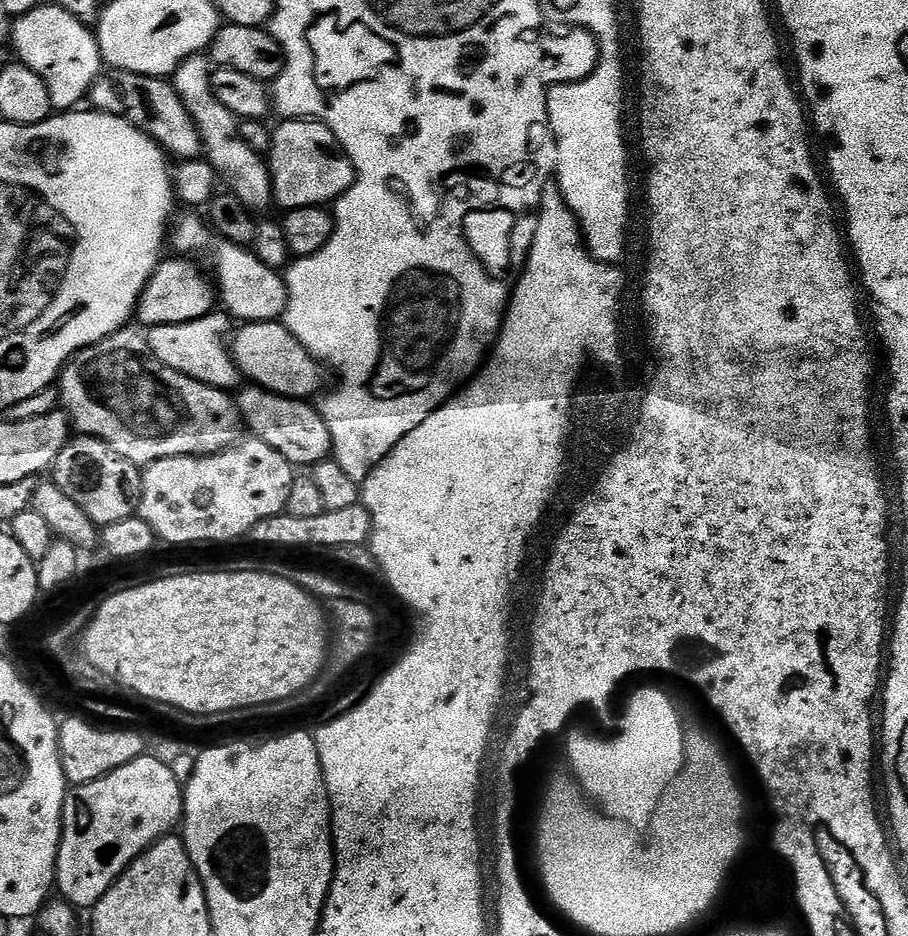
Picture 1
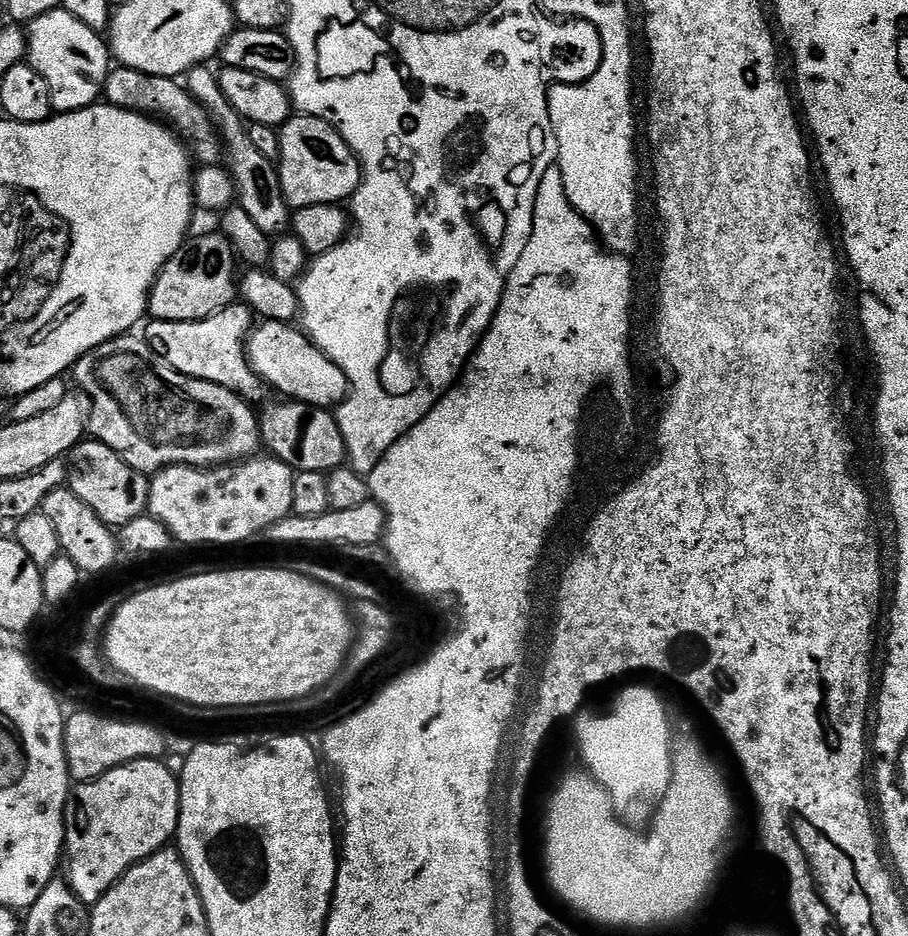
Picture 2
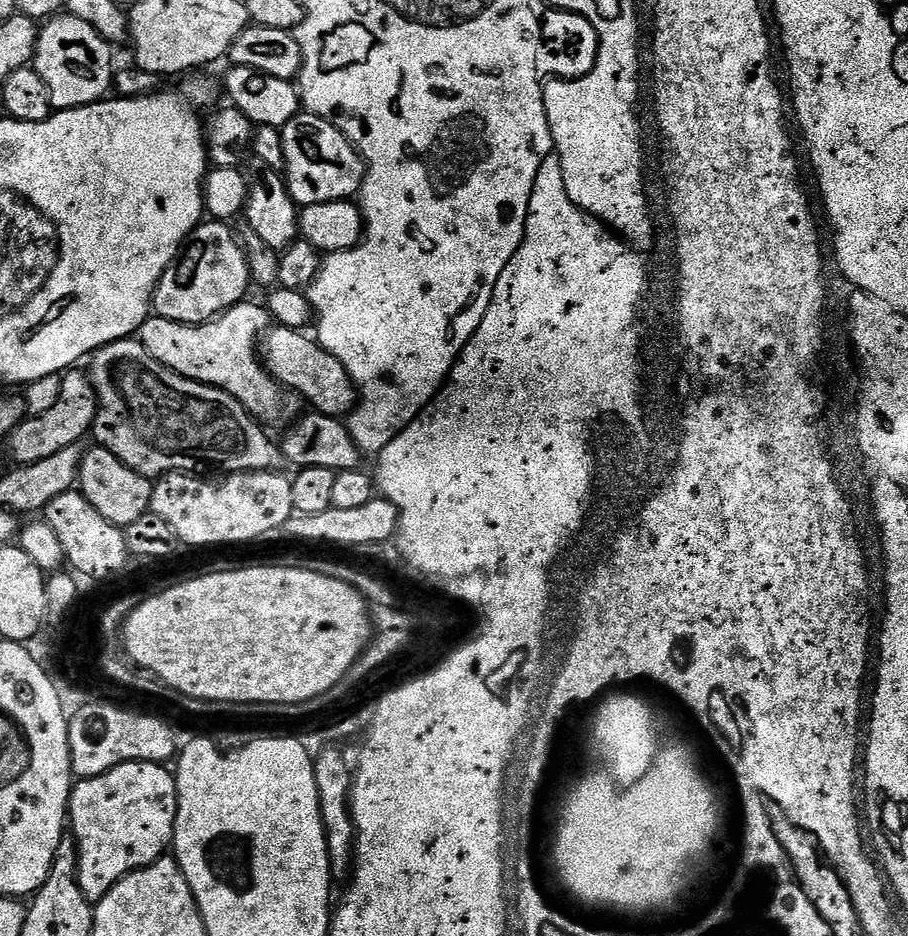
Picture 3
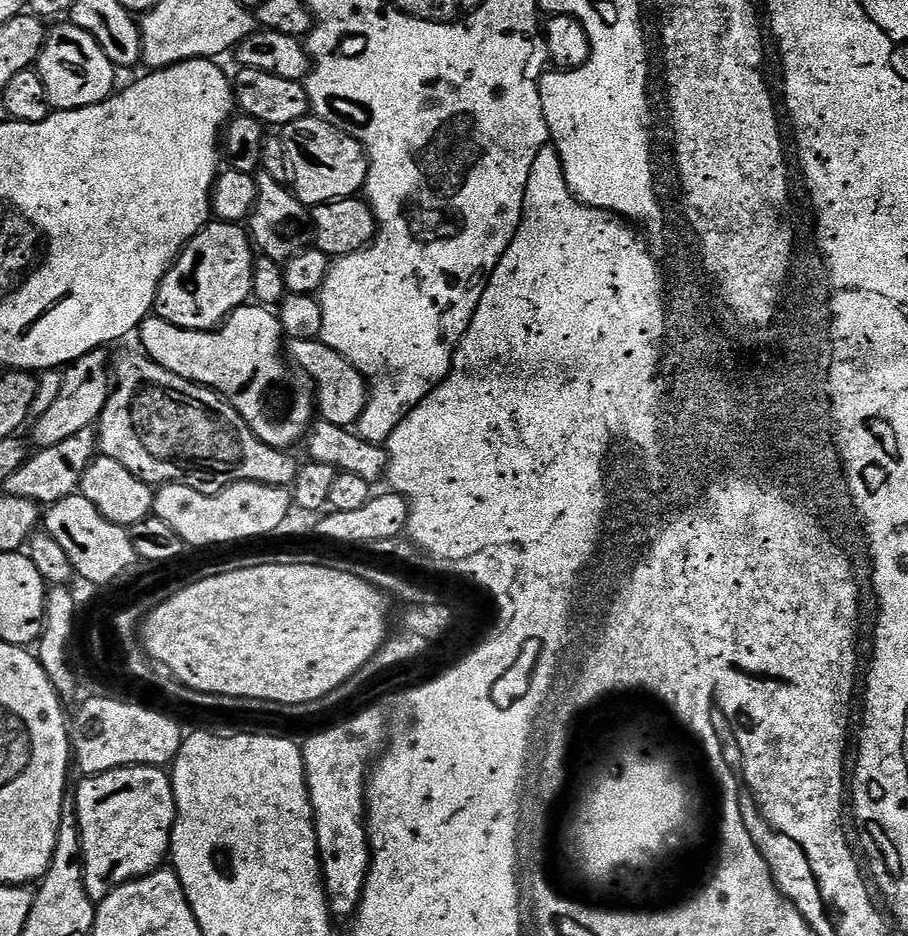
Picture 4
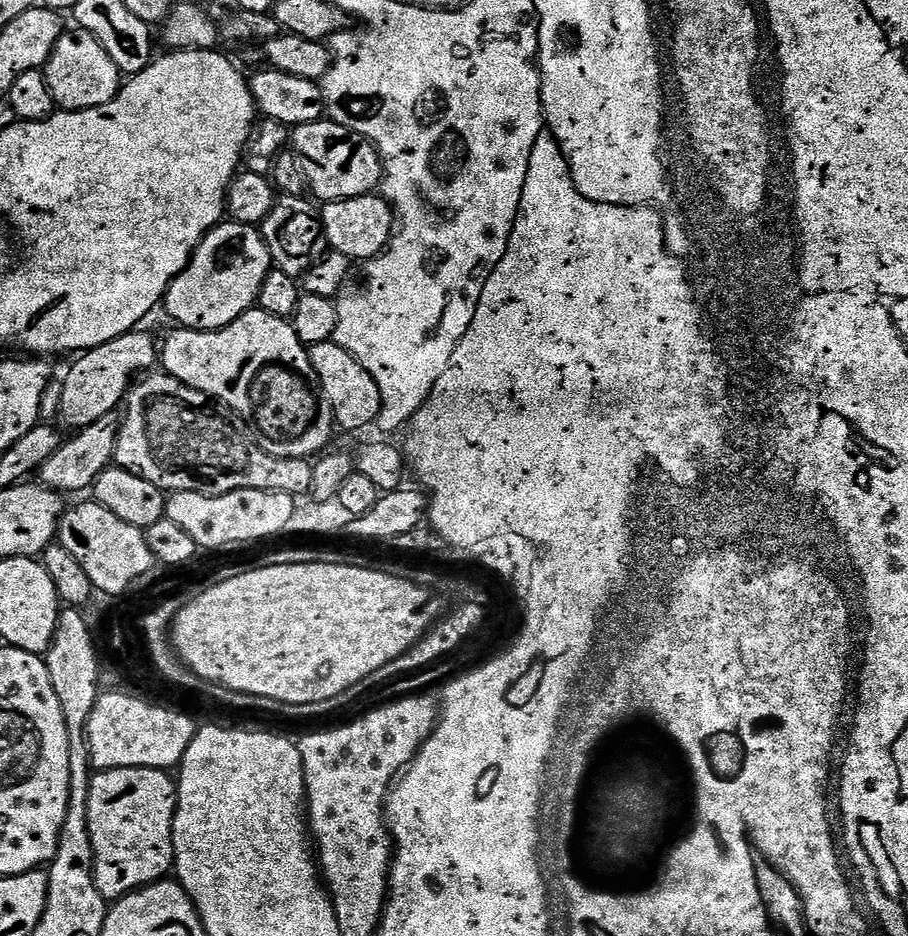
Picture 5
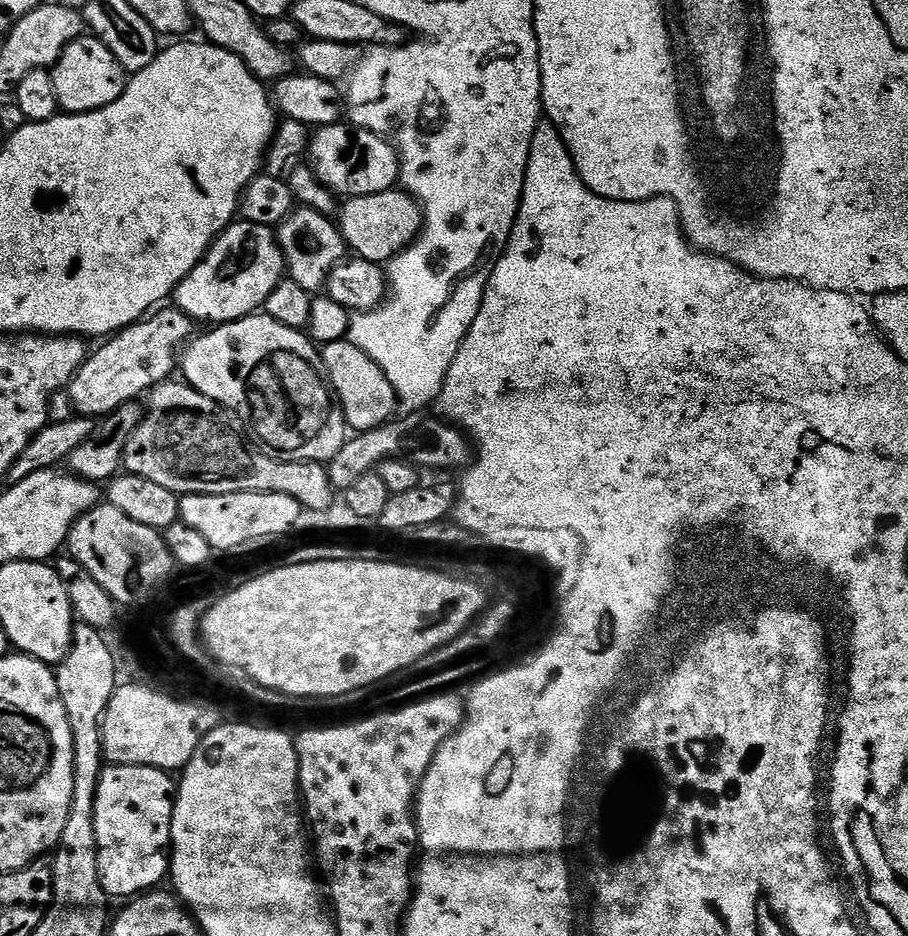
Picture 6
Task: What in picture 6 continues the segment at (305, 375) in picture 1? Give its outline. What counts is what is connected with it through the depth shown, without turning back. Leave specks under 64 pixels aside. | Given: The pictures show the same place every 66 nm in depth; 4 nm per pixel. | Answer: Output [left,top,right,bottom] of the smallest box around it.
[323,338,397,434]

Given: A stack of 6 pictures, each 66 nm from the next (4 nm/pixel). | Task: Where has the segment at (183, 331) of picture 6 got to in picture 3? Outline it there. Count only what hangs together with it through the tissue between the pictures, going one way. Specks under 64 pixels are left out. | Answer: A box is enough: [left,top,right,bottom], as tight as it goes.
[6,370,96,465]

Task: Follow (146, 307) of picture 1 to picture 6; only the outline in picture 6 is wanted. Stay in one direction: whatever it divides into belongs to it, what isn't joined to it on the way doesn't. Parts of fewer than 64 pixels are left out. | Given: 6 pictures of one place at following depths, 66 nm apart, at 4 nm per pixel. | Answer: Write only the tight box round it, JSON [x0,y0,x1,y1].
[174,218,285,326]

